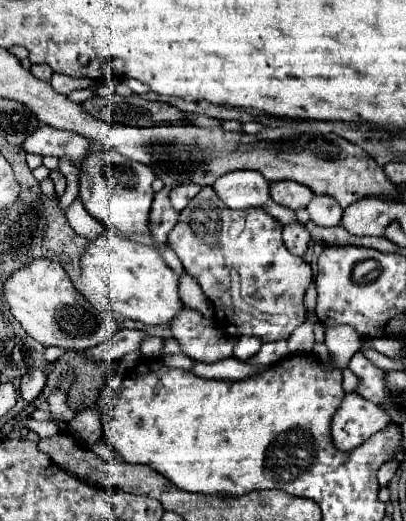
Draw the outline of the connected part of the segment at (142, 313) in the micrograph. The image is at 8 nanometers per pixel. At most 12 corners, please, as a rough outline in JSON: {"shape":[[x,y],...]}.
{"shape":[[97,237],[85,283],[145,325],[185,307],[173,269],[151,245]]}

